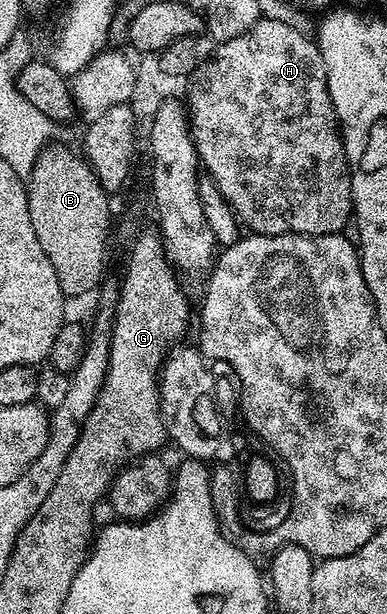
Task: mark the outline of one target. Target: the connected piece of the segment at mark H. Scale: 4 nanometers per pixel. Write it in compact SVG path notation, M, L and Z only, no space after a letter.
M261 18L240 37L217 43L211 56L196 67L188 81L186 93L188 126L192 130L192 141L200 155L203 171L212 177L216 189L226 198L237 220L249 233L258 236L334 236L340 234L353 219L352 179L348 173L348 159L344 153L344 141L340 139L340 125L336 122L336 111L330 98L326 66L322 62L320 47L311 35L303 36L292 24L284 20Z

